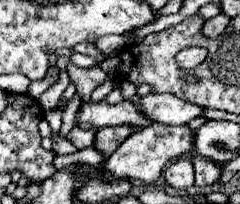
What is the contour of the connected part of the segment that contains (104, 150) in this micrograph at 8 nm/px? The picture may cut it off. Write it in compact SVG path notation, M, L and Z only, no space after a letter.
M113 126L113 128L99 128L97 138L95 138L95 150L99 150L105 158L115 152L129 136L131 136L129 126Z

